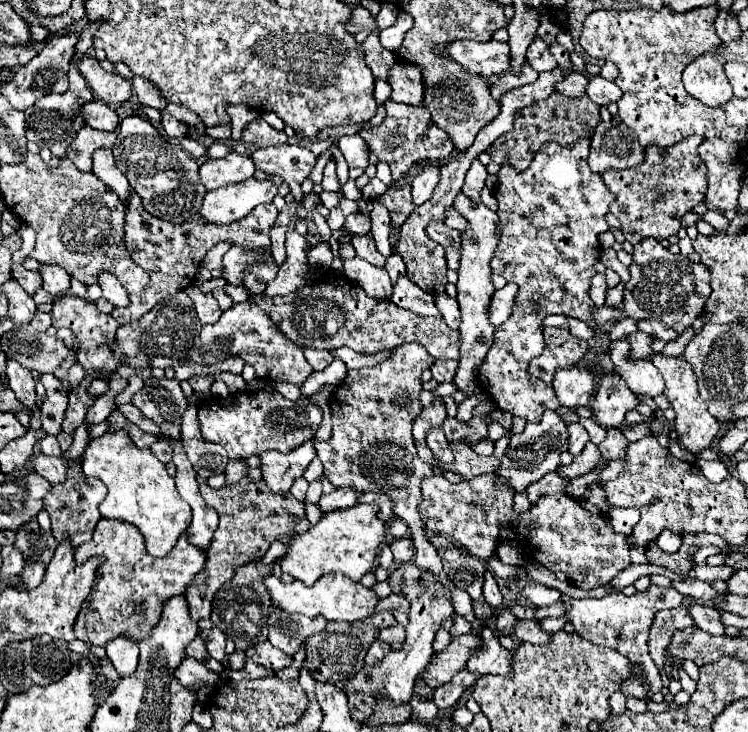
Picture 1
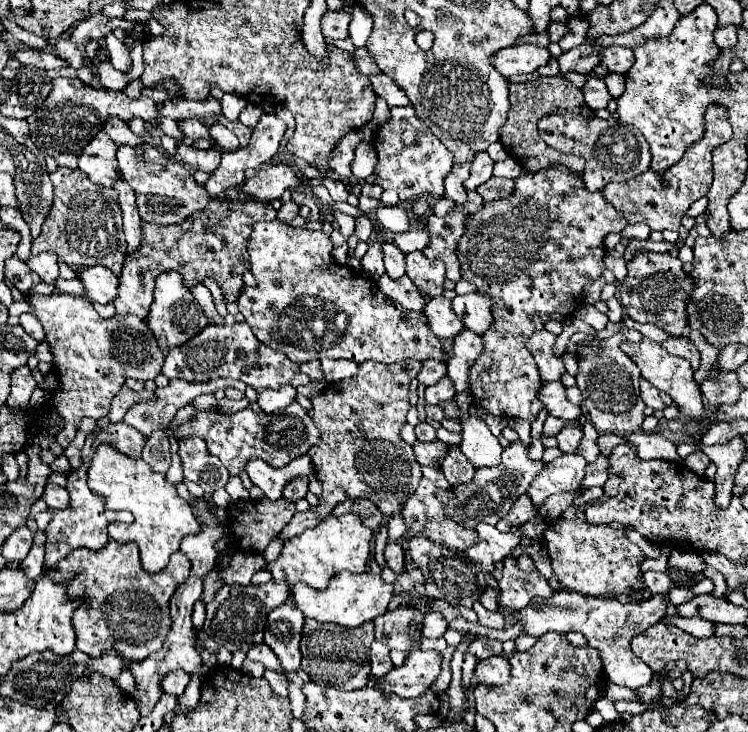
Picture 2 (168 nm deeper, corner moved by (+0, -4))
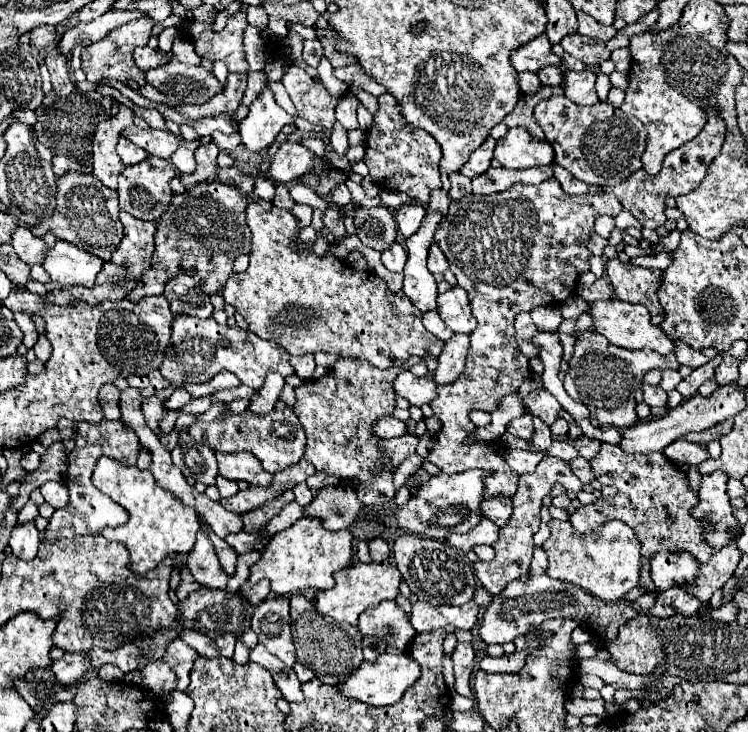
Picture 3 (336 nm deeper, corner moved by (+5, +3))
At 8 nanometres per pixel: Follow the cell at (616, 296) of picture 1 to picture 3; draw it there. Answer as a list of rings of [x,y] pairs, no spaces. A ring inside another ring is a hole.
[[[573,295],[571,299],[567,299],[561,305],[561,315],[563,315],[563,319],[577,319],[585,309],[587,309],[587,301],[577,297],[577,295]]]

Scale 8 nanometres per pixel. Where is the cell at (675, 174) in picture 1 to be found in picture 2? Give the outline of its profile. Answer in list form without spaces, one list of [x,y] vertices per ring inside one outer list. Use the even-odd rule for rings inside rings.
[[[710,104],[706,110],[706,134],[702,140],[692,144],[682,160],[678,160],[674,166],[670,166],[664,174],[654,172],[652,168],[648,172],[642,172],[636,176],[636,180],[620,182],[620,184],[606,184],[602,194],[606,200],[610,200],[618,212],[628,220],[628,224],[644,222],[650,226],[650,230],[678,230],[682,226],[682,218],[686,216],[692,202],[706,196],[710,184],[712,184],[712,150],[732,138],[732,126],[728,124],[726,110],[722,106]]]

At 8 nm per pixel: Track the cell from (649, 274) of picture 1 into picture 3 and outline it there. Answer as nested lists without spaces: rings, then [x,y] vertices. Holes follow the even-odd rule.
[[[609,259],[607,277],[613,285],[613,293],[617,299],[645,305],[651,313],[651,323],[661,325],[665,315],[657,299],[657,289],[659,289],[659,279],[661,279],[659,269],[655,269],[651,275],[651,269],[641,269],[641,267],[635,267],[633,263]]]

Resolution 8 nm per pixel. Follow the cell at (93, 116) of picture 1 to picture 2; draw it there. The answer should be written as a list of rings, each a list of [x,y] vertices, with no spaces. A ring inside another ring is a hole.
[[[112,116],[112,120],[106,120],[106,124],[104,124],[104,132],[120,146],[120,144],[138,144],[142,138],[140,136],[136,136],[136,134],[132,134],[130,132],[130,128],[128,128],[128,124],[126,122],[122,122],[120,118],[116,118],[116,116]]]

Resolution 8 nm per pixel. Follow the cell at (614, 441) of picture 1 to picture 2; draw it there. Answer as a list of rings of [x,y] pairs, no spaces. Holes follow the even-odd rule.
[[[598,456],[596,462],[586,466],[586,476],[582,480],[582,490],[592,488],[592,486],[604,486],[608,480],[608,456]]]

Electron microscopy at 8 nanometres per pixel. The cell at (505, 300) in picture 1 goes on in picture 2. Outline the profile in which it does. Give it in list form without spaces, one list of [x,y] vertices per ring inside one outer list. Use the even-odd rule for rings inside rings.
[[[456,296],[452,300],[452,308],[462,318],[464,326],[478,334],[484,334],[492,326],[492,296]]]

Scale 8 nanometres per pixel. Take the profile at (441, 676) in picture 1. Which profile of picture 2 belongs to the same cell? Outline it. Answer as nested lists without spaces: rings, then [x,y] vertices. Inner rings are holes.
[[[414,650],[412,656],[400,668],[392,668],[380,678],[380,688],[386,694],[398,694],[402,698],[422,696],[438,678],[442,670],[442,656],[430,650]]]

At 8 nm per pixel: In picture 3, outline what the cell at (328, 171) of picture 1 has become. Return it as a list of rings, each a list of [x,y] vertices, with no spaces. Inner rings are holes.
[[[337,185],[335,191],[333,191],[333,195],[331,195],[331,199],[333,199],[337,205],[341,205],[341,207],[345,207],[345,205],[349,205],[349,203],[353,201],[347,185]]]

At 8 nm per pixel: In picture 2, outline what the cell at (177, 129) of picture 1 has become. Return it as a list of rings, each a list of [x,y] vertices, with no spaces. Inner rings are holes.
[[[180,120],[178,122],[182,134],[186,138],[192,138],[192,140],[198,140],[198,138],[210,138],[206,126],[200,122],[200,120]]]

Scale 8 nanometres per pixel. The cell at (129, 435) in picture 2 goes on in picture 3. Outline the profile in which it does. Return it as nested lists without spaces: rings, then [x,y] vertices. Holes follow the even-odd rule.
[[[103,419],[101,423],[87,423],[87,421],[81,421],[77,425],[77,449],[79,449],[79,455],[76,452],[71,453],[72,461],[68,465],[67,475],[64,481],[67,485],[69,492],[69,505],[63,507],[63,509],[57,509],[53,513],[53,517],[49,519],[49,525],[47,529],[43,531],[43,537],[49,539],[49,541],[55,541],[55,539],[61,539],[61,537],[71,537],[71,539],[77,539],[77,537],[85,537],[85,535],[99,535],[105,527],[119,527],[123,525],[123,521],[127,521],[127,511],[123,511],[123,507],[119,507],[117,503],[113,503],[110,497],[103,494],[97,488],[92,485],[91,477],[99,457],[111,457],[115,461],[125,461],[125,465],[135,465],[137,463],[137,457],[139,457],[139,439],[135,437],[135,433],[131,431],[131,427],[125,427],[123,421],[107,421]]]

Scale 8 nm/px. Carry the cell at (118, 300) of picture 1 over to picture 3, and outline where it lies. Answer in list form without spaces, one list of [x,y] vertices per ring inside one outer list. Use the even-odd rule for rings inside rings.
[[[55,241],[53,247],[47,249],[47,257],[43,261],[43,269],[49,273],[51,281],[61,287],[85,285],[93,287],[95,275],[103,267],[103,259],[95,257],[83,249],[67,241]]]

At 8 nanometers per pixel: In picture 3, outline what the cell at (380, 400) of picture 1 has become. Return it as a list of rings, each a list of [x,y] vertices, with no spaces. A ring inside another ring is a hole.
[[[412,356],[403,367],[377,369],[367,361],[337,359],[319,381],[305,381],[301,387],[297,387],[293,413],[307,435],[307,449],[303,457],[313,463],[317,471],[331,473],[343,483],[355,477],[359,477],[361,485],[367,483],[375,471],[383,469],[383,457],[379,457],[379,439],[373,437],[371,425],[379,417],[393,413],[395,377],[403,369],[422,362],[421,357]]]

